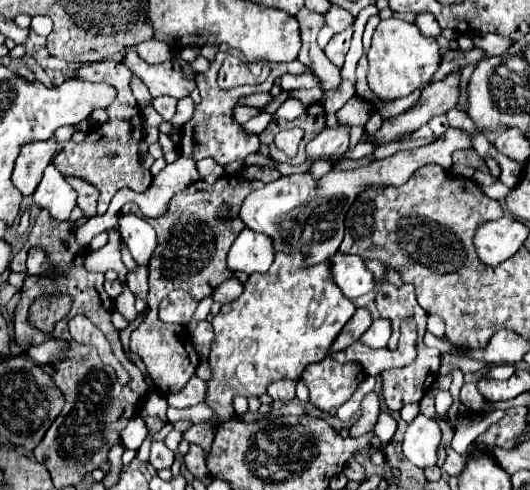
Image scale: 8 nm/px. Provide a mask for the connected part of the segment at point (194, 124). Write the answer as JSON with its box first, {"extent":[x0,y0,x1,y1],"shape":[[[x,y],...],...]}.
{"extent":[181,51,311,165],"shape":[[[219,51],[209,67],[207,73],[197,75],[197,89],[201,95],[201,103],[195,107],[195,113],[187,125],[183,125],[183,143],[181,143],[181,155],[193,155],[197,161],[203,157],[215,157],[219,165],[227,165],[231,161],[241,161],[251,153],[259,151],[259,137],[247,137],[239,123],[233,121],[233,107],[241,95],[251,95],[251,93],[269,92],[273,87],[273,81],[279,79],[283,73],[311,73],[301,61],[293,63],[270,63],[271,73],[265,83],[261,85],[241,85],[229,91],[219,89],[217,84],[217,74],[222,66],[228,52]]]}

